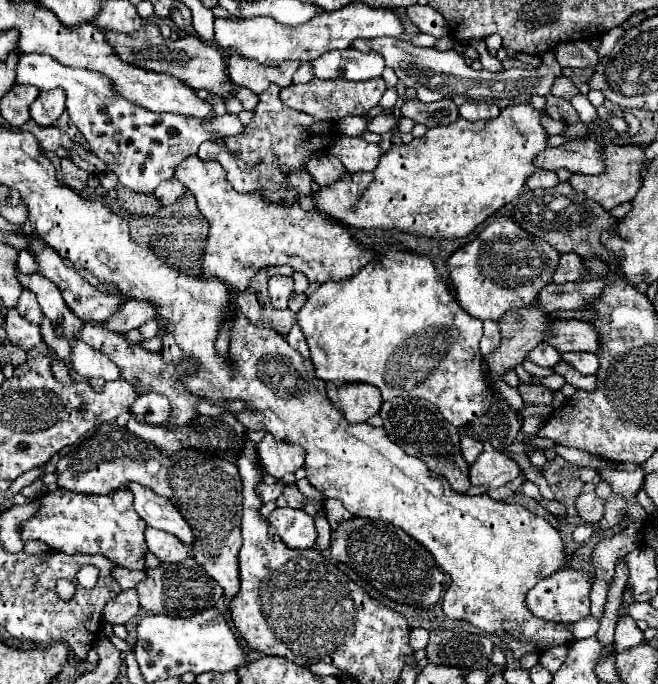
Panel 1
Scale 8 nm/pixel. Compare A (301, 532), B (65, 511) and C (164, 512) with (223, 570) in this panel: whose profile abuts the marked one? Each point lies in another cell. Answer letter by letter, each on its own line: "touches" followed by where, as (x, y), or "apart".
A: apart
B: touches (91, 493)
C: touches (173, 505)

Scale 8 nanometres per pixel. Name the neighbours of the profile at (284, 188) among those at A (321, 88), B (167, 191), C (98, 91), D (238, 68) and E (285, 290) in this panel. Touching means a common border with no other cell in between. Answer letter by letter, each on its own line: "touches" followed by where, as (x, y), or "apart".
A: touches (299, 111)
B: apart
C: touches (235, 134)
D: touches (269, 85)
E: apart

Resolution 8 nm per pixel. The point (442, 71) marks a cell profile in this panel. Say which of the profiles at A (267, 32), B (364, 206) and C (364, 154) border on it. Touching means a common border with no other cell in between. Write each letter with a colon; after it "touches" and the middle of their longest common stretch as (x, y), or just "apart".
A: touches (374, 39)
B: touches (515, 104)
C: apart

